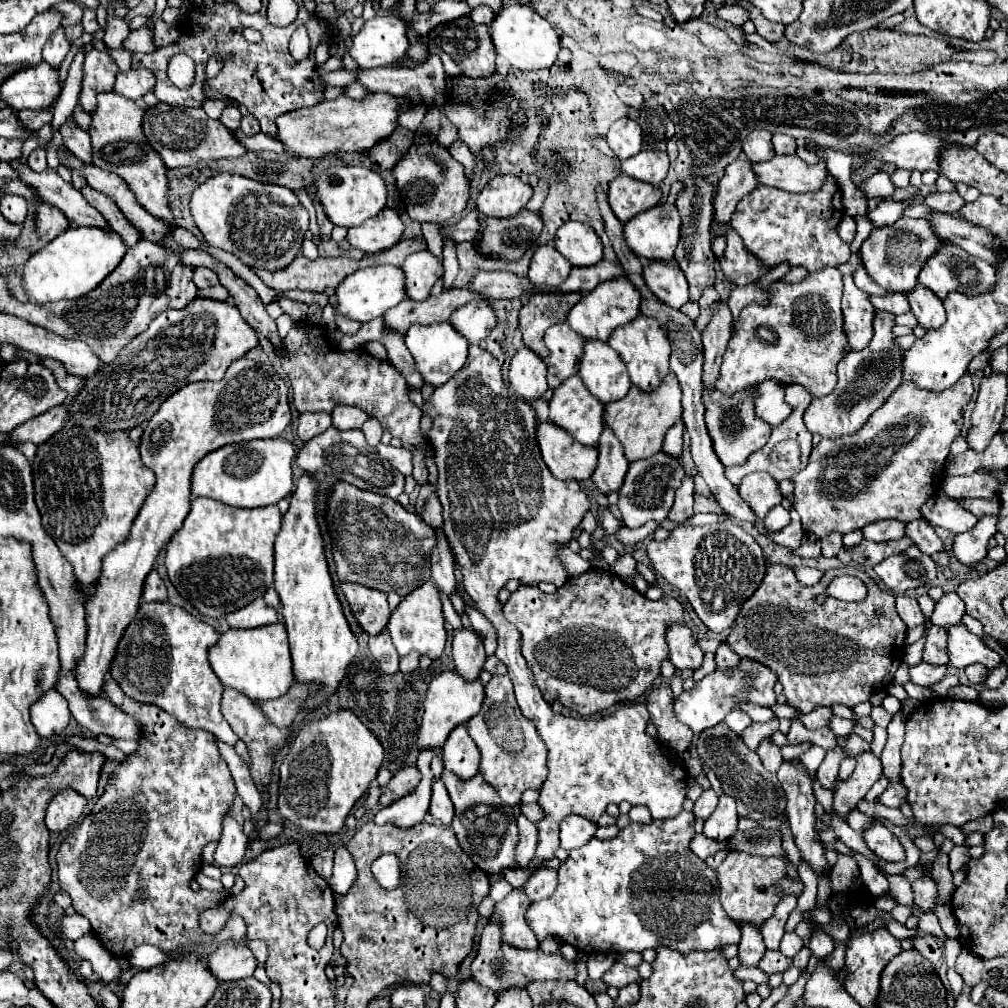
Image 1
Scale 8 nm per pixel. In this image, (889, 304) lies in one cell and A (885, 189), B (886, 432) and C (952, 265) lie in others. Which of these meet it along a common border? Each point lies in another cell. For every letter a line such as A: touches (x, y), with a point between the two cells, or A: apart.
A: apart
B: apart
C: apart

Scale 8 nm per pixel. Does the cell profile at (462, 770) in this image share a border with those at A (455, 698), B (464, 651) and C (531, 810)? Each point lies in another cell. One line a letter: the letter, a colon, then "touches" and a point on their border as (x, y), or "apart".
A: touches (450, 734)
B: apart
C: apart

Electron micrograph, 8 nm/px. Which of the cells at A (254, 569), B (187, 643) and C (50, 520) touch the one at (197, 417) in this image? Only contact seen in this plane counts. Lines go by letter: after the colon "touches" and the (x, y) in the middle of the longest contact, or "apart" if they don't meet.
A: touches (181, 525)
B: touches (122, 636)
C: touches (137, 513)

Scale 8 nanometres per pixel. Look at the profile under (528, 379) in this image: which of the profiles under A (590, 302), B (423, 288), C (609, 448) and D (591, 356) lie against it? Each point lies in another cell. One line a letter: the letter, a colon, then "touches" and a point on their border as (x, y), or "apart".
A: apart
B: apart
C: apart
D: apart

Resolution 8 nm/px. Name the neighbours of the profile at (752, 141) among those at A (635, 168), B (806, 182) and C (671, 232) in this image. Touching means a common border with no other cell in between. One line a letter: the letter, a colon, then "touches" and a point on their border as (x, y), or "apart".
A: apart
B: touches (764, 161)
C: apart

